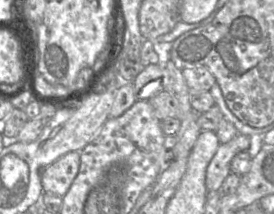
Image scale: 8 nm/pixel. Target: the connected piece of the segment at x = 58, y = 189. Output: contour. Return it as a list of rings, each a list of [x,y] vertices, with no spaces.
[[[68,152],[47,166],[41,175],[44,193],[63,197],[77,176],[79,167],[79,152]]]

